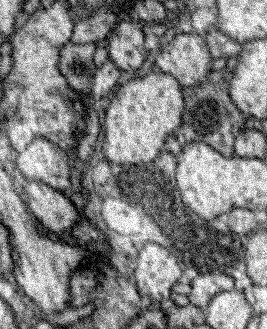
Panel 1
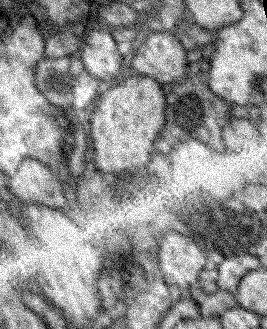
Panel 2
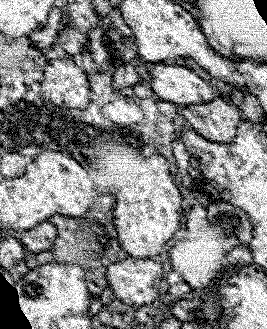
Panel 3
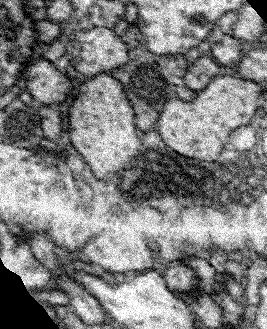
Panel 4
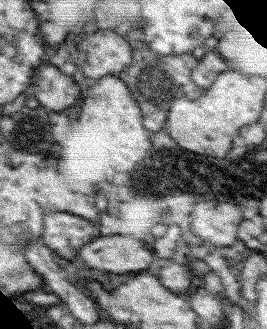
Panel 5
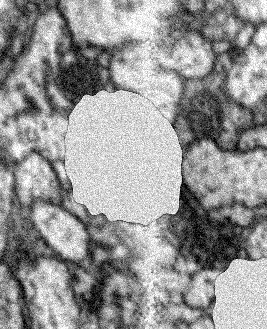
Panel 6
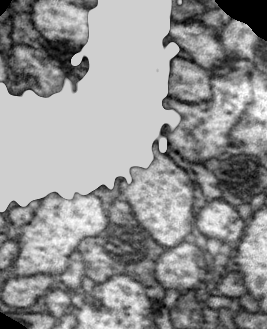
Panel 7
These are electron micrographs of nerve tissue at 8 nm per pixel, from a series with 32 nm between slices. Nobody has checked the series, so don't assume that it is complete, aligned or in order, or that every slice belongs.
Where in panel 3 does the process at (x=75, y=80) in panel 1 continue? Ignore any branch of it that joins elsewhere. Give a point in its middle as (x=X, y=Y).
(x=228, y=224)

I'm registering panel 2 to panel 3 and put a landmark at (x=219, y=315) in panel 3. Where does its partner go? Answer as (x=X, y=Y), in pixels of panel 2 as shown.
(x=95, y=0)

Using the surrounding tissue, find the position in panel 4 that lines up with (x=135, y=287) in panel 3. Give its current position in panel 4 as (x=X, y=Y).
(x=95, y=45)

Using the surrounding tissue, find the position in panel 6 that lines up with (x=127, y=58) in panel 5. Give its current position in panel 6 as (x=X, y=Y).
(x=202, y=72)

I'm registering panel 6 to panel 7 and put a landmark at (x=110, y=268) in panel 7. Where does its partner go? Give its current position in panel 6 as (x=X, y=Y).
(x=232, y=112)

